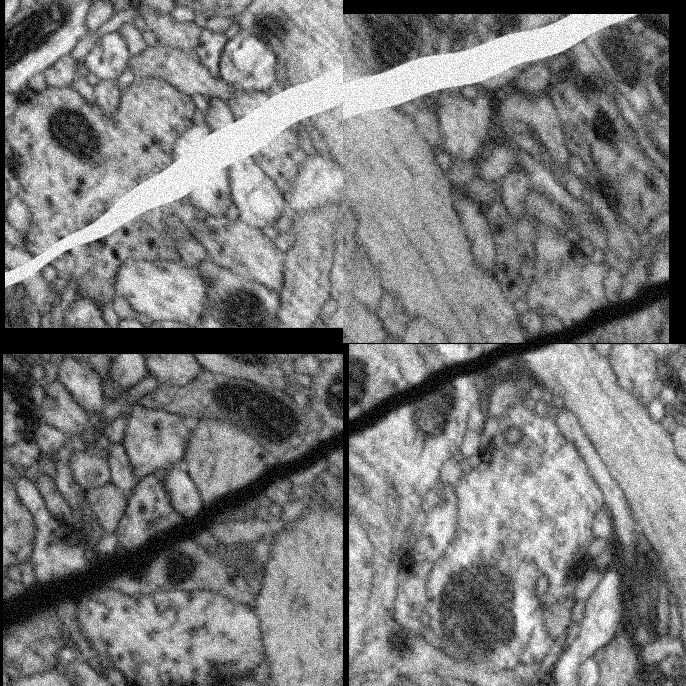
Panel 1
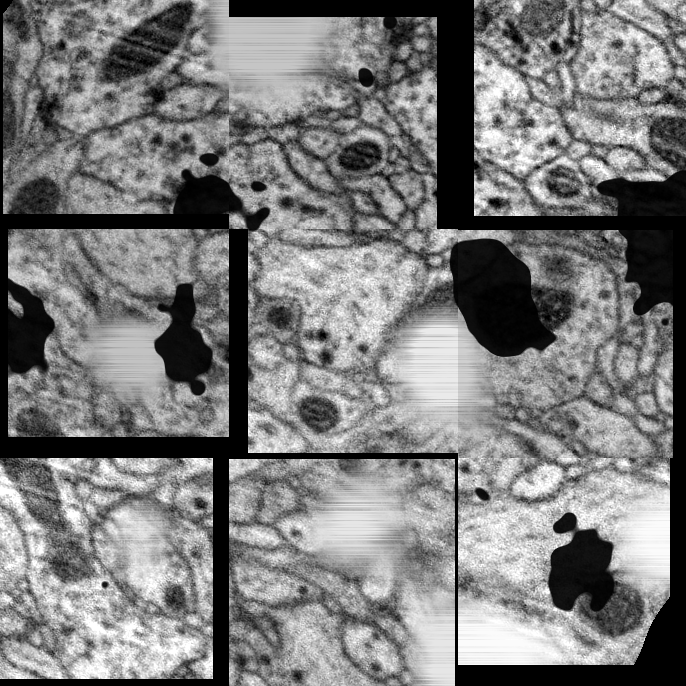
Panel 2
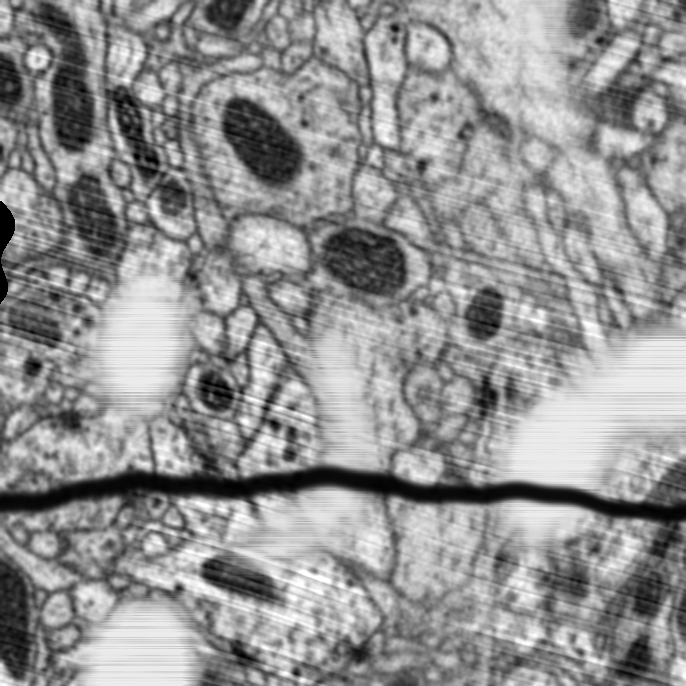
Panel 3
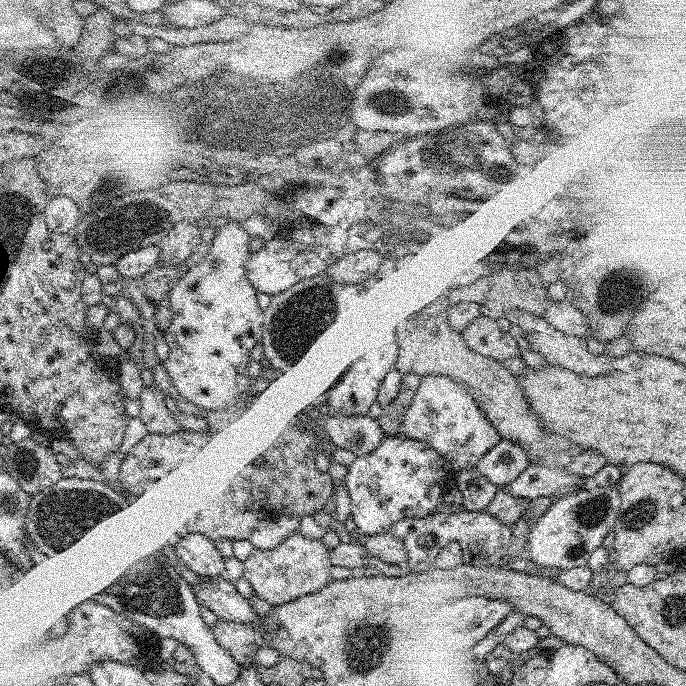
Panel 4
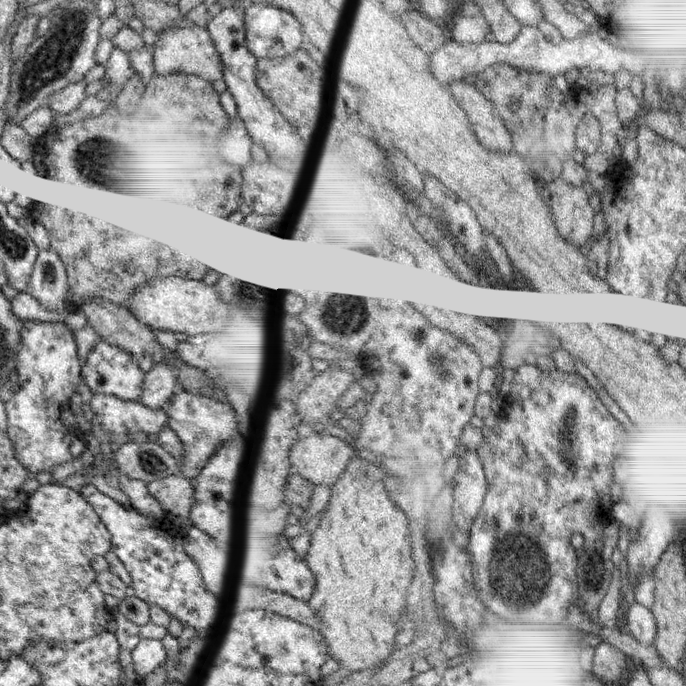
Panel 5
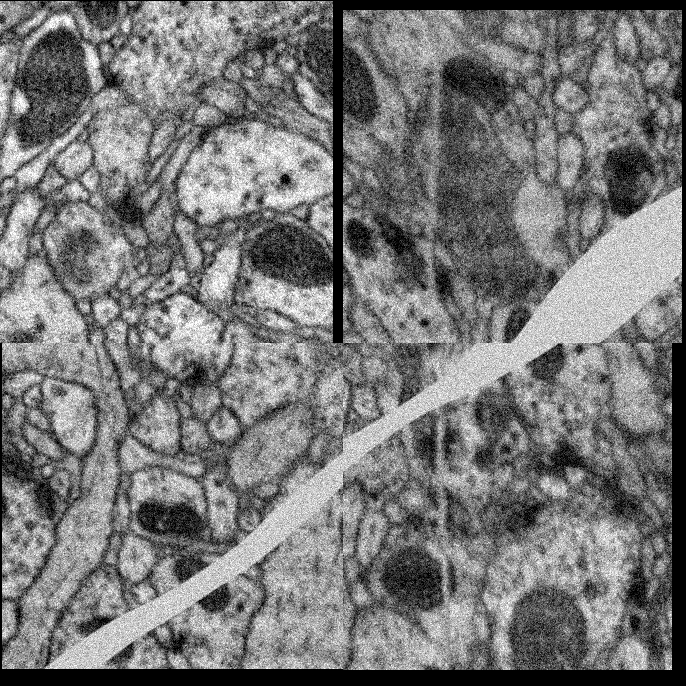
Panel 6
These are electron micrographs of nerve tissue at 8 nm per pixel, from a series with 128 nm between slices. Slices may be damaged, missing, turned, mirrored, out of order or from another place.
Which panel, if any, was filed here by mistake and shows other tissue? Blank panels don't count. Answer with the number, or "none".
none

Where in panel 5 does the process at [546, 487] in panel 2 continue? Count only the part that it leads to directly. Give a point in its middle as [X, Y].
[272, 33]

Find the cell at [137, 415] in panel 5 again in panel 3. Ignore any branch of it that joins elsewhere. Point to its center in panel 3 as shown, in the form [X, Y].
[209, 331]

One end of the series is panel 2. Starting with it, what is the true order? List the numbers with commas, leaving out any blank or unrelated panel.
2, 3, 5, 1, 4, 6

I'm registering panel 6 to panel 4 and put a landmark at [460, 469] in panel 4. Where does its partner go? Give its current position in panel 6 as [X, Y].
[211, 385]

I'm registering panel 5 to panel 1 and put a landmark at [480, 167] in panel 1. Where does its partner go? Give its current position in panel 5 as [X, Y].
[466, 32]

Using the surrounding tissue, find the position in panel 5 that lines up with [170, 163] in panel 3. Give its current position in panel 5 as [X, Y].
[34, 244]

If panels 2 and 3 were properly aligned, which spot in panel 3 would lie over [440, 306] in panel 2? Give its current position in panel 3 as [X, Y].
[332, 255]

